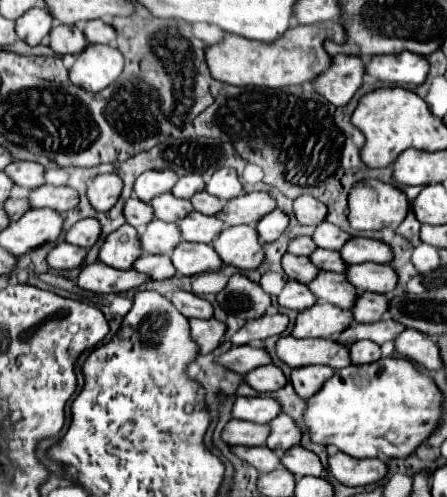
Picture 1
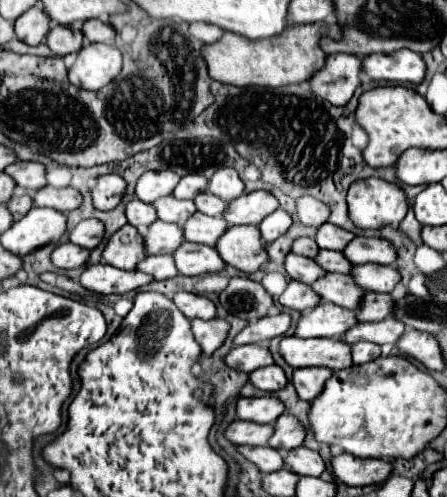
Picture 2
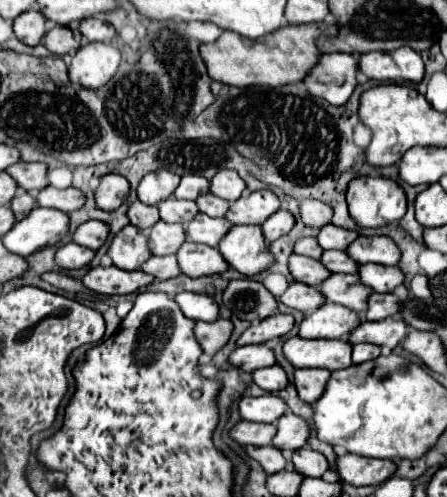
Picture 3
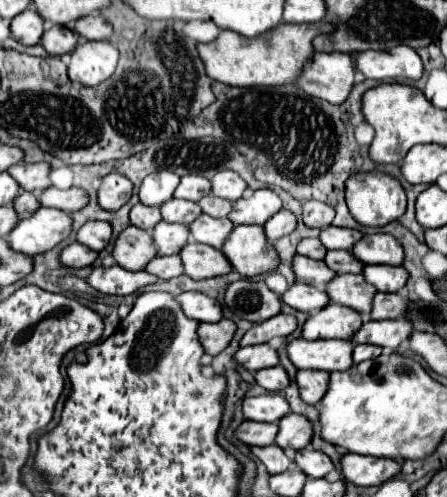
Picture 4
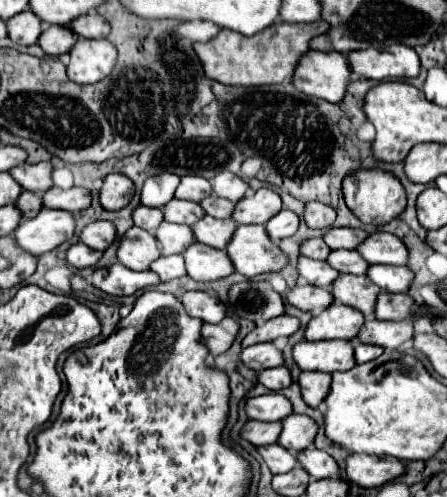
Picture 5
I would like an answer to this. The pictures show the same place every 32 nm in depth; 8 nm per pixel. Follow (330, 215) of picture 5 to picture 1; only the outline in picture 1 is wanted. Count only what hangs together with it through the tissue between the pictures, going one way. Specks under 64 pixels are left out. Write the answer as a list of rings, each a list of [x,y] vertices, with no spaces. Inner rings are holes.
[[[300,196],[294,200],[294,214],[298,218],[300,224],[308,224],[308,226],[318,226],[320,222],[326,220],[326,214],[328,214],[328,208],[316,200],[314,196]]]

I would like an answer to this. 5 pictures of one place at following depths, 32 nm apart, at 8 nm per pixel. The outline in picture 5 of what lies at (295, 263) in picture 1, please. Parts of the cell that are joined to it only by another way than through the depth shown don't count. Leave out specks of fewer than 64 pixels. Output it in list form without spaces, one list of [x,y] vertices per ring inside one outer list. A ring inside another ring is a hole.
[[[300,258],[298,262],[298,272],[302,282],[308,282],[312,286],[320,286],[320,288],[328,288],[332,286],[332,282],[340,276],[340,272],[336,272],[332,266],[328,266],[326,262],[318,262],[318,260],[310,260],[310,258]]]

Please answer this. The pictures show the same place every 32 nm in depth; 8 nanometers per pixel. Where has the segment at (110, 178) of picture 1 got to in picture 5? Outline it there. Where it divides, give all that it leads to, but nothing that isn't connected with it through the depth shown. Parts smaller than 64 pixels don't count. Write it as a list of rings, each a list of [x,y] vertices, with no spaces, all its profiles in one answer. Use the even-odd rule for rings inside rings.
[[[108,174],[100,190],[100,202],[106,210],[122,210],[134,196],[134,184],[124,174]]]

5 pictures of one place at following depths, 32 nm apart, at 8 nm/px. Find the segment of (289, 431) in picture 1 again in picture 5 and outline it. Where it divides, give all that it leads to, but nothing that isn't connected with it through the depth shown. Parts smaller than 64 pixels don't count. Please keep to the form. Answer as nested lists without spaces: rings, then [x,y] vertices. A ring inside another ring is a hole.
[[[290,414],[282,422],[282,434],[278,442],[292,452],[302,452],[304,448],[314,446],[316,434],[318,434],[318,424],[310,416]]]

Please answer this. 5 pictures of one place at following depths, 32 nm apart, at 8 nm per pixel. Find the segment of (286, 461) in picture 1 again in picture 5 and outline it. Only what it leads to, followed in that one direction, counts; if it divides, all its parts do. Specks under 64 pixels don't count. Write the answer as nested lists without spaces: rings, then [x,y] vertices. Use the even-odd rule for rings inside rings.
[[[306,448],[298,454],[298,460],[300,460],[302,468],[316,480],[332,478],[334,474],[340,474],[340,468],[338,468],[336,460],[330,454],[326,454],[324,450]]]

